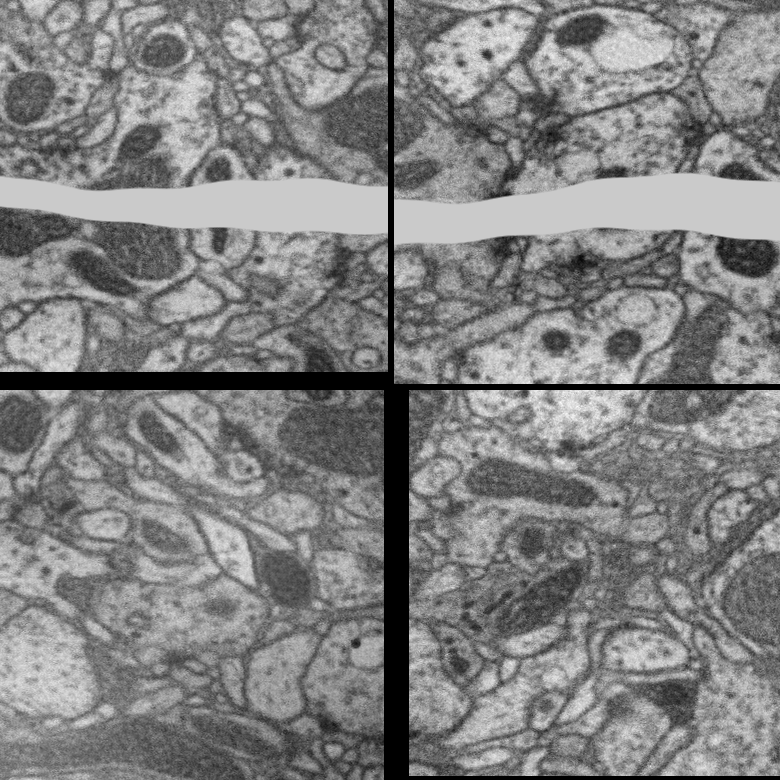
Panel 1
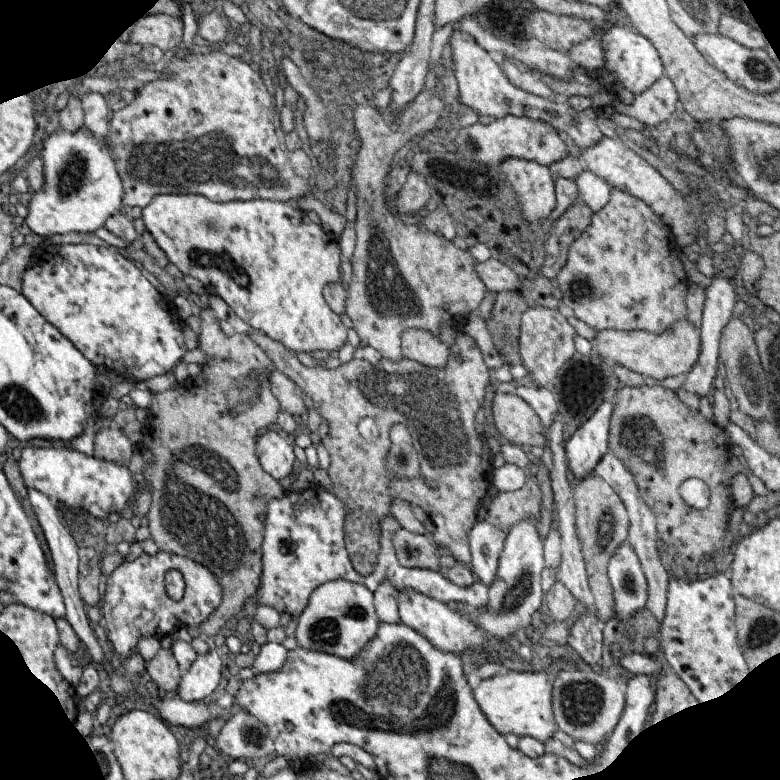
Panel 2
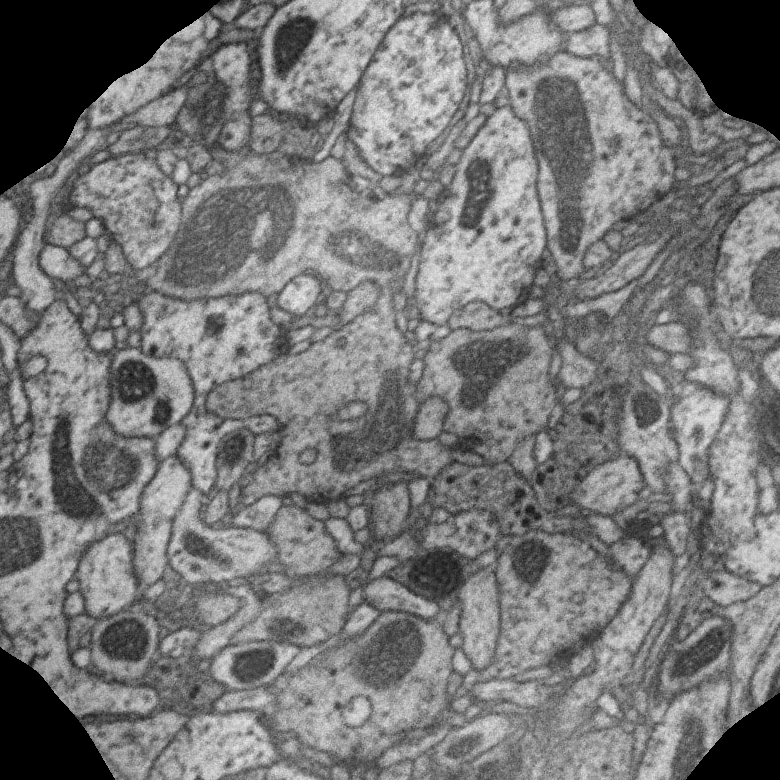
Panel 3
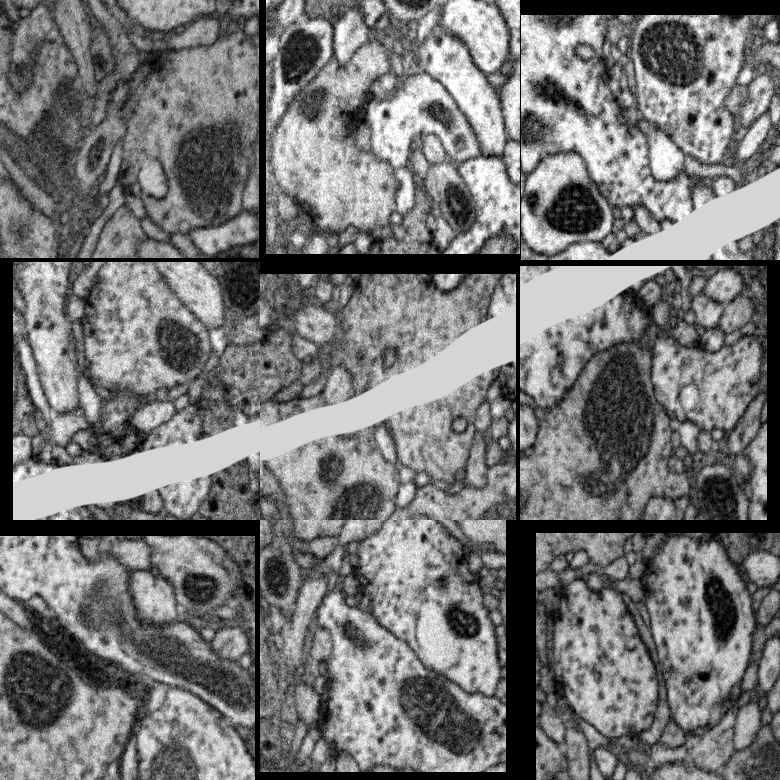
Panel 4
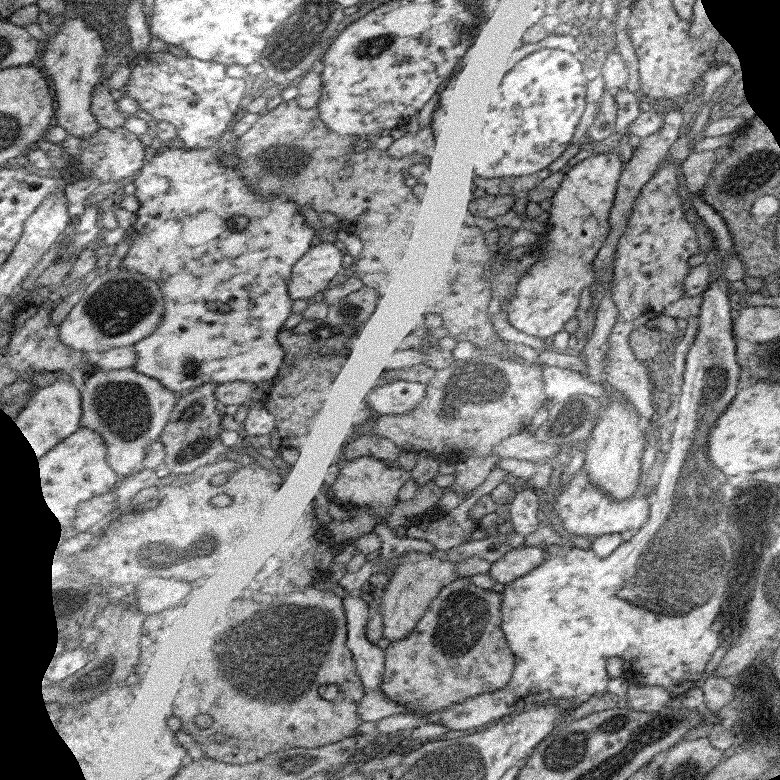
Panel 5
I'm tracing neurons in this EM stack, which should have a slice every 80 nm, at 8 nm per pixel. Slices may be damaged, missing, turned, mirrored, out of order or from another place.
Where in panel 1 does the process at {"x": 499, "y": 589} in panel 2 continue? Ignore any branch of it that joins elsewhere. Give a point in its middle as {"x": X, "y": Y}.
{"x": 180, "y": 452}

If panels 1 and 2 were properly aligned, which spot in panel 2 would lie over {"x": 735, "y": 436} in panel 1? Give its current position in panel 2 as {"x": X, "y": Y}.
{"x": 251, "y": 92}

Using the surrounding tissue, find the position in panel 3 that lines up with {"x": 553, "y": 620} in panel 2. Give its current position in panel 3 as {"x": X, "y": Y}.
{"x": 202, "y": 600}

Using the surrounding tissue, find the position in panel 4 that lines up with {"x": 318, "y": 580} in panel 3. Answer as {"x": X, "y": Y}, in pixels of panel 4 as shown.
{"x": 312, "y": 175}

